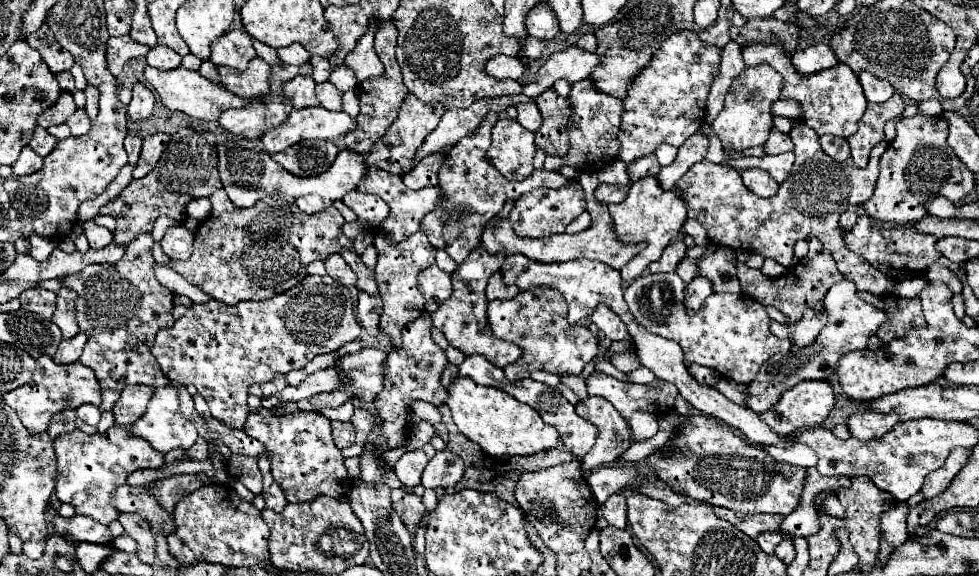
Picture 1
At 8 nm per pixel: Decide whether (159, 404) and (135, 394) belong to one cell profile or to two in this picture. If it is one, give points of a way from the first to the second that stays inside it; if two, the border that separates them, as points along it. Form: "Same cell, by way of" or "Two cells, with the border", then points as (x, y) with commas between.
Two cells, with the border (129, 428), (131, 428), (132, 423), (135, 423), (144, 415), (155, 390)

